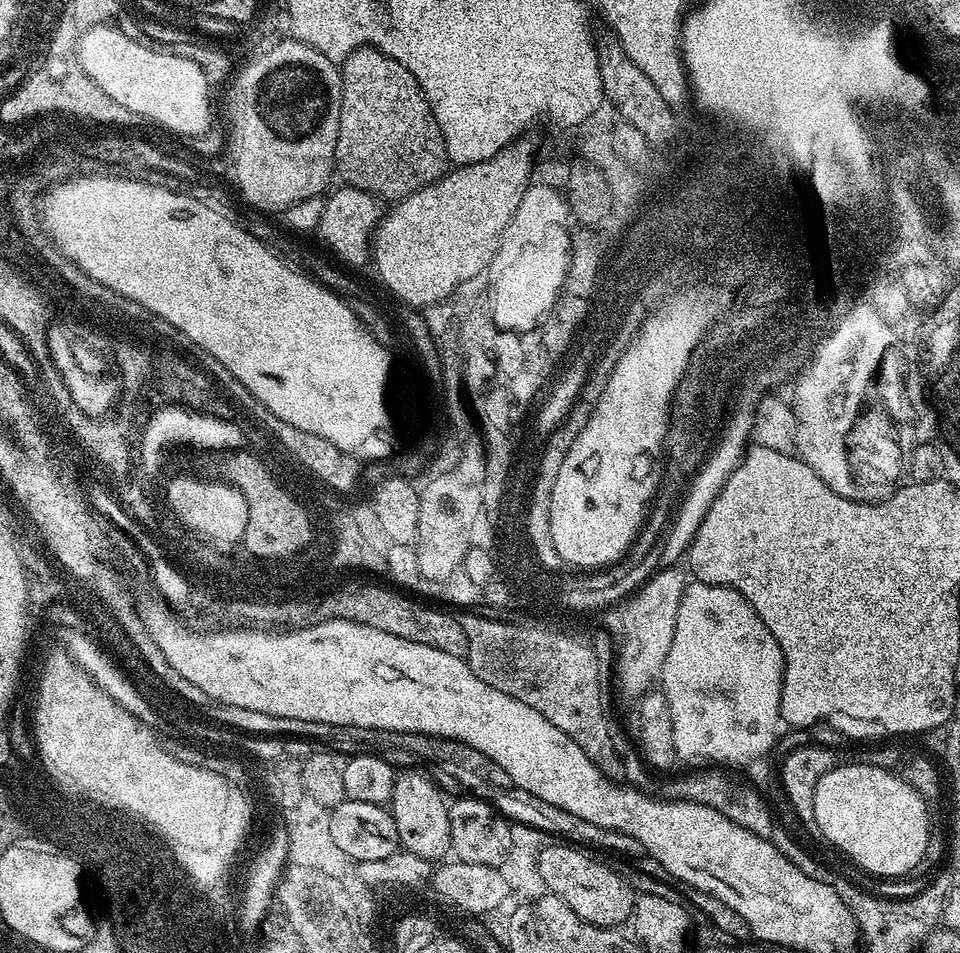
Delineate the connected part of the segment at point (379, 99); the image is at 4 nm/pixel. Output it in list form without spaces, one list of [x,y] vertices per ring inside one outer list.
[[[355,48],[339,65],[342,78],[342,110],[336,143],[334,172],[341,176],[343,183],[350,188],[369,192],[381,201],[399,202],[410,194],[430,186],[449,171],[448,147],[442,130],[430,110],[430,102],[422,86],[394,58],[377,48]]]

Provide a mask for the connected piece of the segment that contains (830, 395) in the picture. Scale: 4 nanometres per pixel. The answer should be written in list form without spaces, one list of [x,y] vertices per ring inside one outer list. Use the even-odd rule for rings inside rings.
[[[857,302],[846,318],[838,320],[832,340],[825,340],[800,384],[801,423],[796,425],[795,449],[834,494],[859,504],[879,504],[886,499],[886,492],[896,493],[906,475],[901,450],[892,444],[889,428],[855,421],[856,407],[863,402],[872,368],[880,360],[884,344],[888,344],[888,331],[889,327],[876,323],[868,302]],[[855,422],[856,428],[852,428]]]

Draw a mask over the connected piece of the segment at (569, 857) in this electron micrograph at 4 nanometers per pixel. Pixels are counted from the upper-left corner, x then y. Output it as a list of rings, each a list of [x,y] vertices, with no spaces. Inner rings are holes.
[[[564,842],[550,843],[537,854],[538,874],[541,875],[545,889],[557,896],[578,918],[590,922],[599,928],[616,928],[624,919],[632,916],[634,889],[625,877],[614,869],[607,868],[600,860],[587,856],[587,851]],[[572,847],[572,848],[567,848]],[[580,851],[580,852],[579,852]]]

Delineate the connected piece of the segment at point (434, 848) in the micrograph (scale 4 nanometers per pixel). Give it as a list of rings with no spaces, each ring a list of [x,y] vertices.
[[[401,771],[394,782],[390,801],[394,826],[398,826],[400,848],[410,854],[418,854],[418,858],[443,861],[452,851],[449,805],[449,801],[444,801],[443,794],[436,789],[436,784],[430,777],[423,776],[420,772]]]

